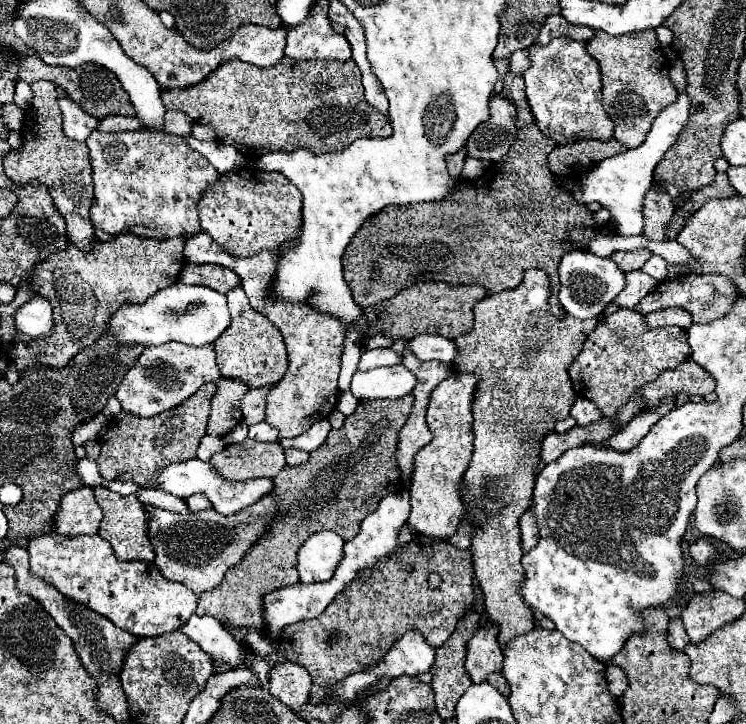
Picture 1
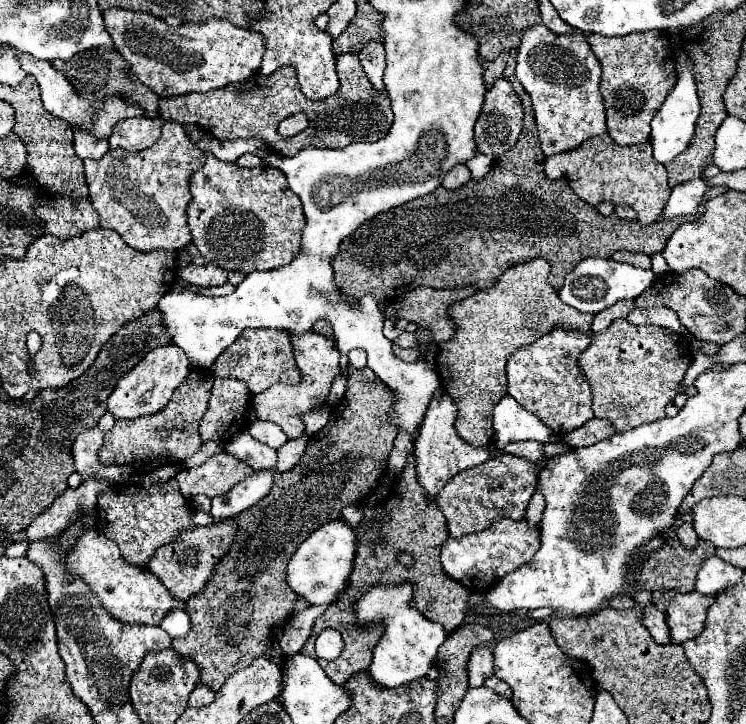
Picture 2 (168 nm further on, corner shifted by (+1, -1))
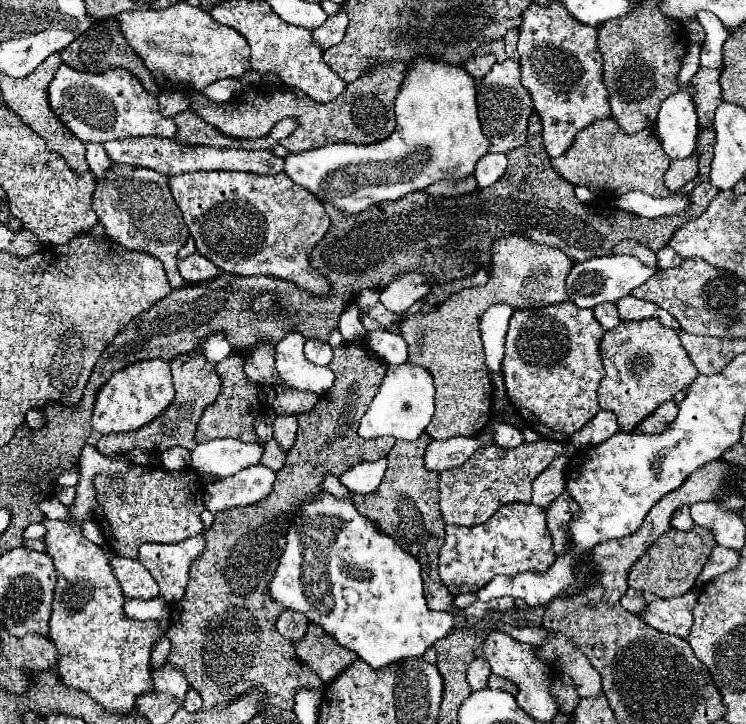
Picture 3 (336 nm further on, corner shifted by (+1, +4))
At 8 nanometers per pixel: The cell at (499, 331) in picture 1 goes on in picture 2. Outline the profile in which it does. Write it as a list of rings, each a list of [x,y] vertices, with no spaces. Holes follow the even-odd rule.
[[[526,260],[508,268],[492,288],[476,290],[472,296],[454,302],[448,308],[448,316],[456,328],[454,336],[438,346],[436,368],[440,372],[442,388],[458,408],[454,428],[458,436],[472,446],[490,448],[492,444],[492,410],[496,400],[500,400],[500,392],[508,392],[508,380],[504,380],[508,356],[520,348],[520,344],[544,336],[544,332],[556,324],[568,324],[570,328],[580,330],[590,330],[592,326],[592,314],[582,314],[558,298],[558,292],[548,282],[548,274],[548,260]]]

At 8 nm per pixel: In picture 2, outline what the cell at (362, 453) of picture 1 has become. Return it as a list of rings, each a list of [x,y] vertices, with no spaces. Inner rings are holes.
[[[348,366],[346,378],[348,378],[346,394],[336,406],[332,406],[326,428],[308,438],[308,446],[292,470],[276,472],[274,488],[264,500],[260,500],[250,510],[240,512],[236,518],[232,518],[236,524],[236,538],[230,550],[216,564],[204,590],[188,598],[184,610],[188,612],[192,626],[186,638],[172,640],[172,648],[176,650],[178,656],[198,664],[200,682],[214,692],[218,692],[220,686],[234,672],[250,666],[252,660],[260,656],[272,658],[272,662],[276,662],[282,668],[286,656],[282,654],[278,640],[282,636],[284,626],[292,618],[296,604],[296,594],[288,588],[286,582],[288,558],[298,548],[298,544],[304,538],[308,538],[310,532],[314,532],[318,526],[342,518],[340,510],[346,504],[362,504],[368,492],[386,474],[388,454],[394,446],[394,438],[398,436],[398,430],[386,424],[386,416],[392,406],[392,394],[388,392],[388,388],[384,388],[382,380],[376,378],[376,374],[372,374],[368,368],[358,370],[354,366]]]

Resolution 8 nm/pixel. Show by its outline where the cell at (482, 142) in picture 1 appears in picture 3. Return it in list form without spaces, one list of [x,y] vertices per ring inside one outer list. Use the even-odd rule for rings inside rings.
[[[516,61],[496,63],[478,83],[478,113],[484,135],[490,139],[492,153],[506,153],[526,143],[526,125],[534,105],[528,91],[520,83],[520,65]]]

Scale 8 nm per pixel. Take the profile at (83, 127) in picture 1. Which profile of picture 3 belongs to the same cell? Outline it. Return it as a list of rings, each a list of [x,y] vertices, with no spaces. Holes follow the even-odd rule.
[[[86,143],[86,161],[90,165],[90,171],[102,179],[106,169],[110,167],[110,159],[108,159],[108,153],[104,151],[102,145],[96,145],[96,143]]]

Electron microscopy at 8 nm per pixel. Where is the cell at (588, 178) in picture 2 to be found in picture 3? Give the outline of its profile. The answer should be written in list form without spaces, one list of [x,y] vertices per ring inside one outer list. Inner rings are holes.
[[[604,119],[584,127],[576,135],[572,147],[564,155],[550,159],[550,163],[552,169],[558,171],[566,181],[572,185],[584,185],[594,195],[604,199],[616,199],[628,191],[642,191],[652,197],[670,195],[670,189],[664,185],[664,173],[668,171],[670,159],[662,151],[652,129],[626,135],[614,119]]]

